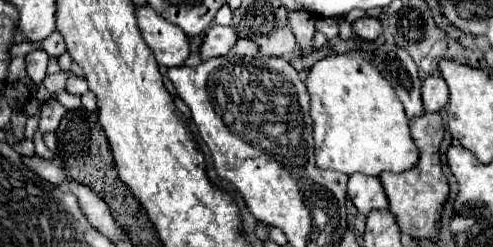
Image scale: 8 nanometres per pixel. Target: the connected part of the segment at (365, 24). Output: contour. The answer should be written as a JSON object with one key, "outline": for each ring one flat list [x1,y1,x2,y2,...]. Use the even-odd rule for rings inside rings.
{"outline":[[360,17,352,23,352,29,362,39,376,39,382,33,382,23,376,17]]}

